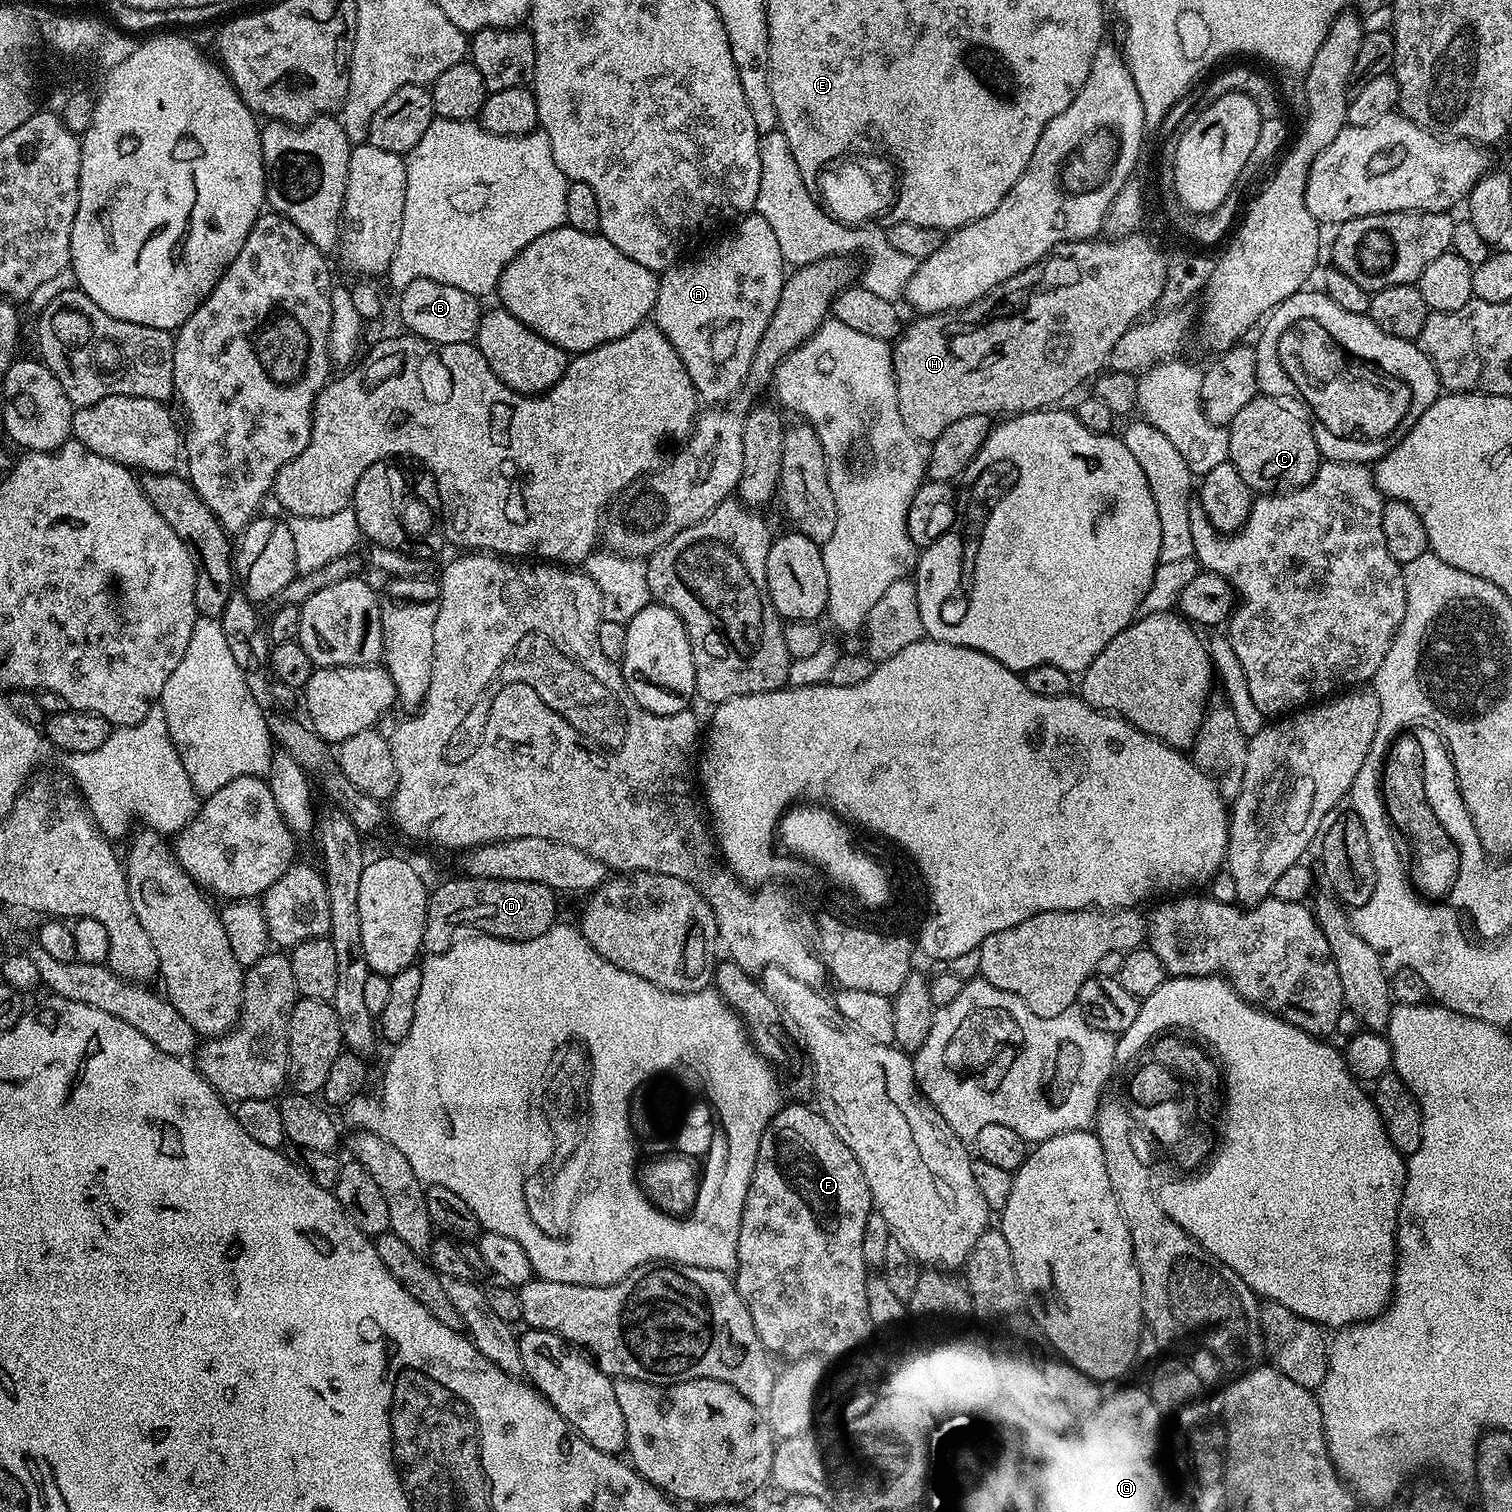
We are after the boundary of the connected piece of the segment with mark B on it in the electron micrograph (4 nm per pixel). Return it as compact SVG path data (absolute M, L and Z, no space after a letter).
M418 278L410 286L399 289L400 320L414 336L429 340L431 344L470 344L478 334L482 315L481 301L458 290L458 286L446 286L430 278Z

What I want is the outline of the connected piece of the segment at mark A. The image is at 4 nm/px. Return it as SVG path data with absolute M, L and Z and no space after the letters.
M749 214L739 221L713 248L705 250L693 260L681 259L671 264L666 271L659 273L658 298L654 309L654 323L660 327L662 334L678 350L686 374L690 374L696 395L705 405L720 406L740 387L745 387L748 371L758 342L774 314L780 301L782 286L786 279L786 263L774 230L764 217Z

